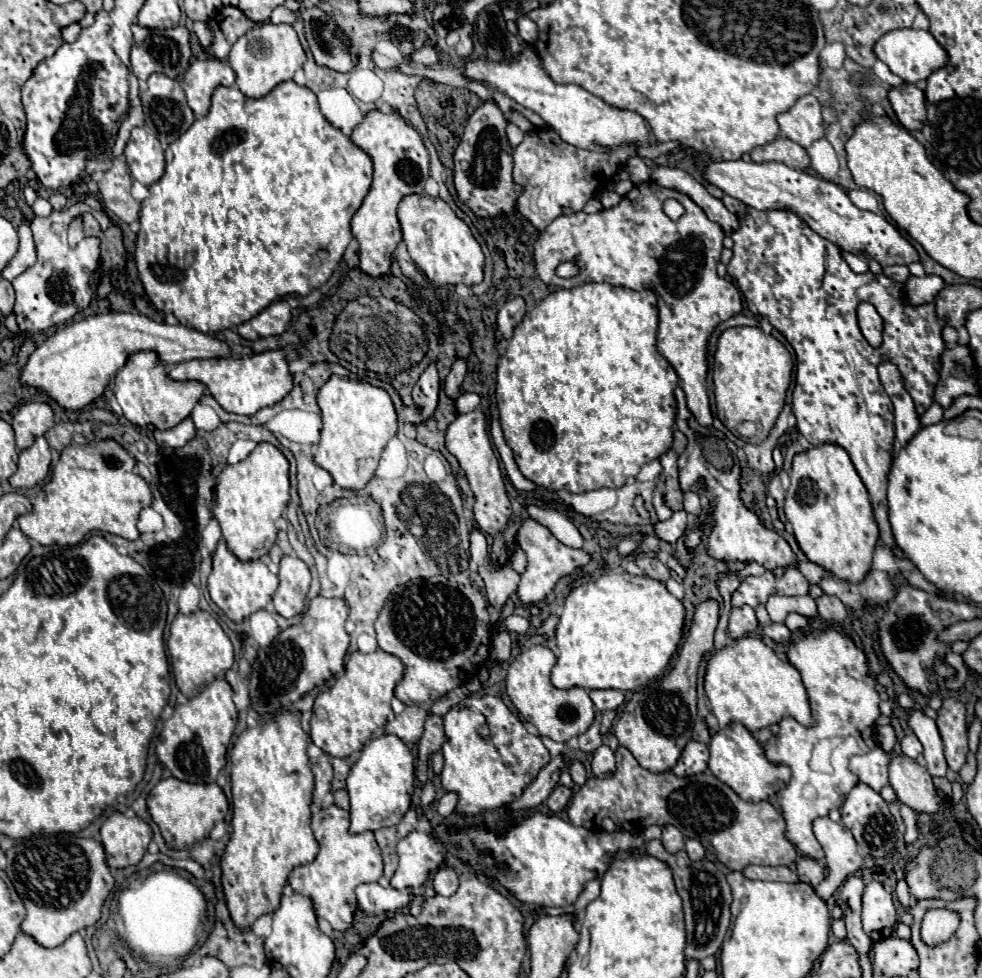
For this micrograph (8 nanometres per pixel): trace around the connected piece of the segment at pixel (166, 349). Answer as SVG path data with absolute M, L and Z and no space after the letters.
M106 313L58 327L56 333L40 343L28 357L22 379L30 387L40 387L42 391L46 391L64 409L78 411L104 393L108 379L114 377L116 371L124 365L126 357L136 351L156 351L164 365L230 355L226 343L196 329L188 329L184 325L156 323L136 313Z

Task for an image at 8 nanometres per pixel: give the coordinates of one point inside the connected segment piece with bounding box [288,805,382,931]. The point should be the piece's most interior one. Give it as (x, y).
(345, 860)

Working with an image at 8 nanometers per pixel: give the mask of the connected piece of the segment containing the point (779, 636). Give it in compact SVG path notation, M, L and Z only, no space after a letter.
M774 625L774 627L766 627L764 629L764 635L770 637L772 641L776 641L776 643L788 643L792 633L788 631L786 625Z

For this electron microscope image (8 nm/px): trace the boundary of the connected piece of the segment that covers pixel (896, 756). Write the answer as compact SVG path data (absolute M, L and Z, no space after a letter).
M888 753L888 755L890 755L890 767L888 767L890 785L904 805L908 805L916 813L950 815L948 805L944 803L944 799L938 797L932 777L922 765L918 765L914 759L902 753Z

